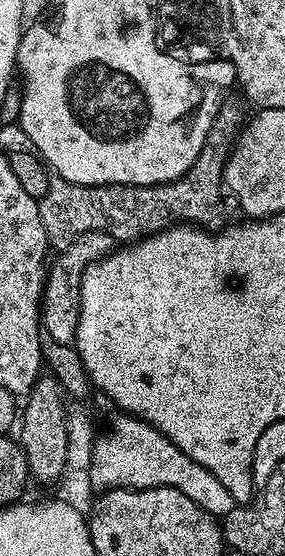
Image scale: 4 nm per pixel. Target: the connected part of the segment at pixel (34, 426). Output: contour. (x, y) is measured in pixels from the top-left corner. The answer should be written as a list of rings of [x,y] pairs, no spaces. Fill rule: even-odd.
[[[44,374],[23,401],[22,415],[18,420],[18,443],[26,454],[28,475],[33,481],[41,480],[42,483],[51,485],[59,479],[66,464],[68,413],[63,399],[65,397],[59,381],[51,374]]]

